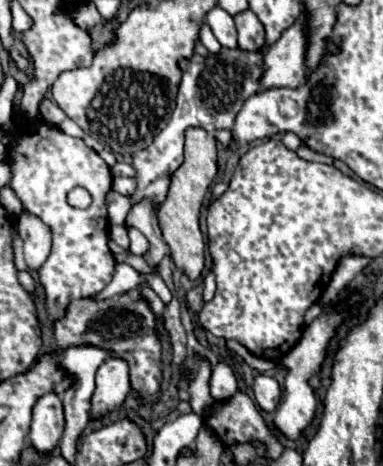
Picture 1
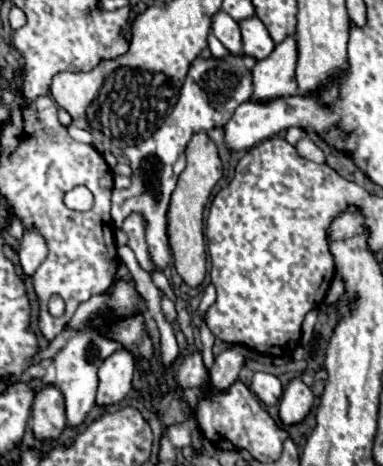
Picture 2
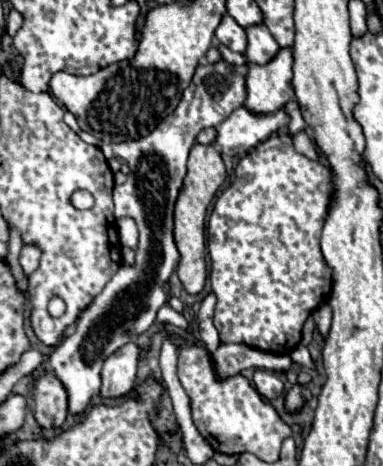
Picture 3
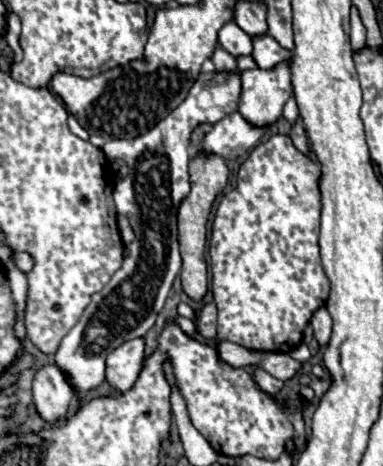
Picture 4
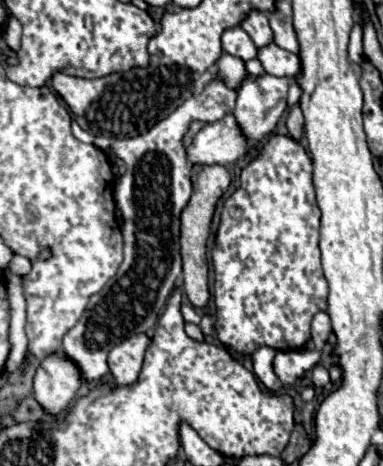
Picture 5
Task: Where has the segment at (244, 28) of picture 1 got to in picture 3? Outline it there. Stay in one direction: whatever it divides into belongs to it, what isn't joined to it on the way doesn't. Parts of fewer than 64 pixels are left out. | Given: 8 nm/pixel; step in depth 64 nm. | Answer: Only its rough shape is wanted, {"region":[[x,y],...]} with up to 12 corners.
{"region":[[264,24],[248,26],[248,62],[266,64],[280,50]]}

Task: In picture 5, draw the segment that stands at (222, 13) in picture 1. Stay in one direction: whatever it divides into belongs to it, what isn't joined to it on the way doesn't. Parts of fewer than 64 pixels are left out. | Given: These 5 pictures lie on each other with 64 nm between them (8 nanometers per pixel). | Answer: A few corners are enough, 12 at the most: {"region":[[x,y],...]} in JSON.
{"region":[[240,26],[224,30],[222,48],[242,60],[256,58],[256,44]]}

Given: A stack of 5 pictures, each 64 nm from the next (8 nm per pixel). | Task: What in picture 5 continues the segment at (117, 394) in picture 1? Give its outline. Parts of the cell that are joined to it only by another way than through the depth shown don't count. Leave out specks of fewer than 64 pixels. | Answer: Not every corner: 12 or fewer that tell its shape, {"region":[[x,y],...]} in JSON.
{"region":[[136,334],[110,350],[118,386],[138,380],[148,344]]}

